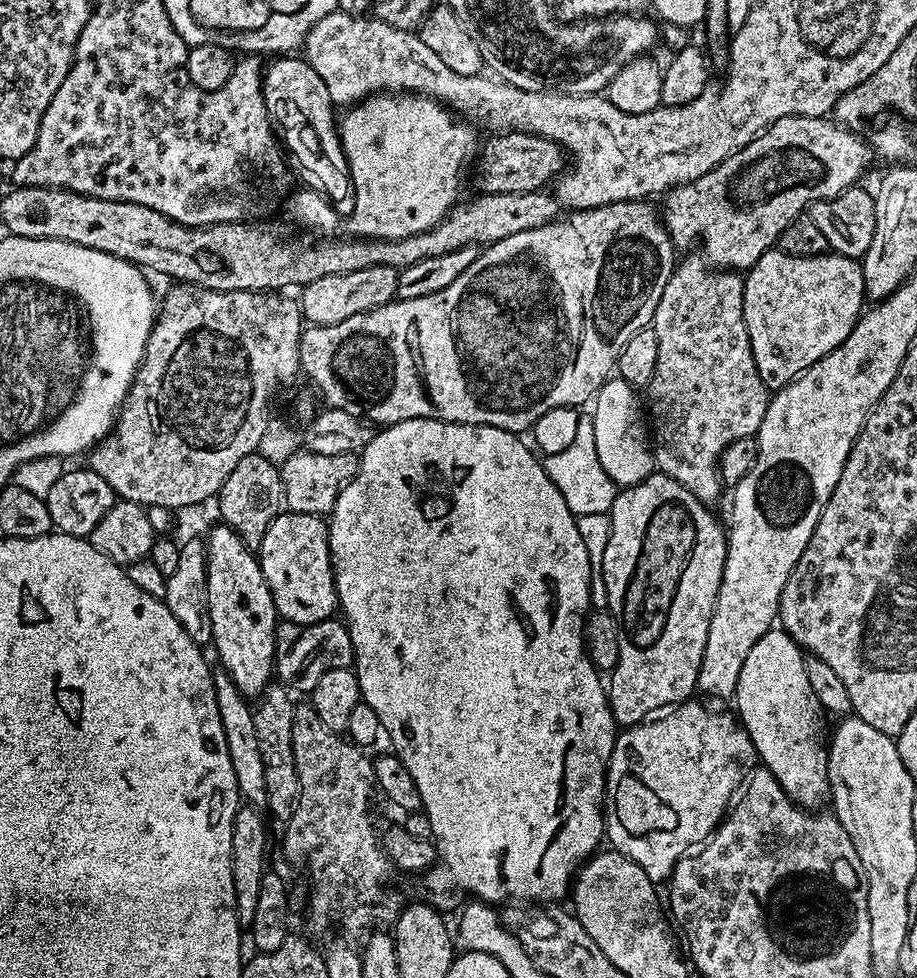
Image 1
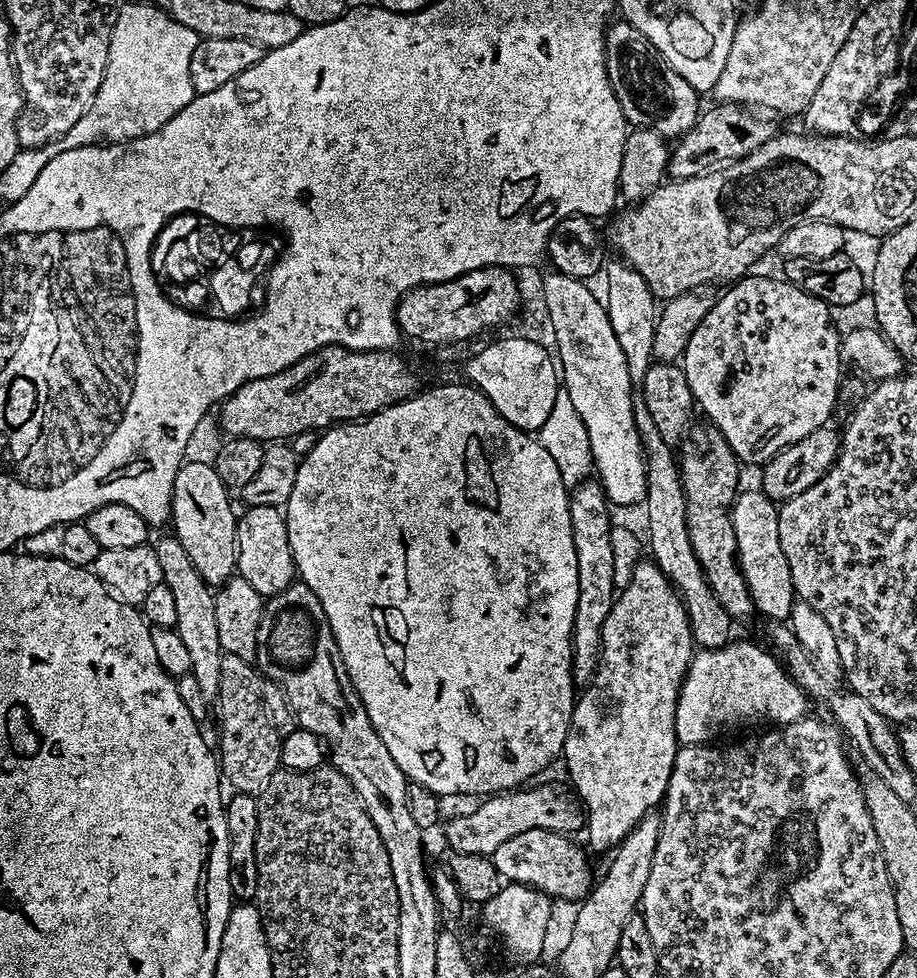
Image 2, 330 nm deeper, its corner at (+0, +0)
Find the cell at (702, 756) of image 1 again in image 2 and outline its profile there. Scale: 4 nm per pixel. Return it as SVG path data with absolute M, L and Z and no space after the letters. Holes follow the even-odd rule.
M567 783L544 784L541 788L525 787L507 794L492 794L481 799L473 812L456 816L444 832L448 835L448 848L467 856L492 856L493 852L514 835L526 830L546 830L573 834L585 827L586 812L575 791Z

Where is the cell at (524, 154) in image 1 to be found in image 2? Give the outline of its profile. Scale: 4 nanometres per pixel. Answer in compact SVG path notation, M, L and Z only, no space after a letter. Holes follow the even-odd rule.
M718 102L710 109L707 107L691 130L675 141L668 158L667 175L674 180L703 176L717 166L749 156L776 134L773 124L758 116L761 115L738 104Z

